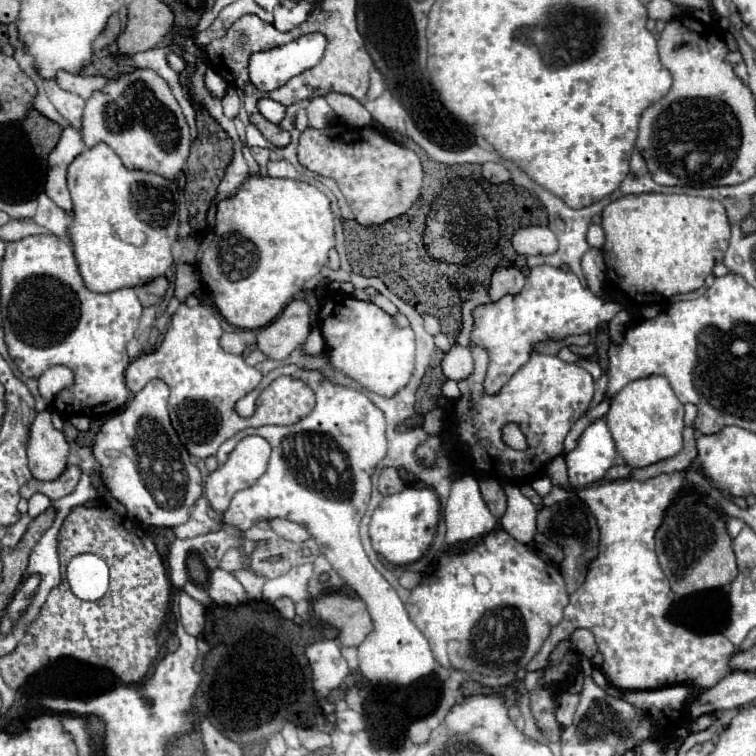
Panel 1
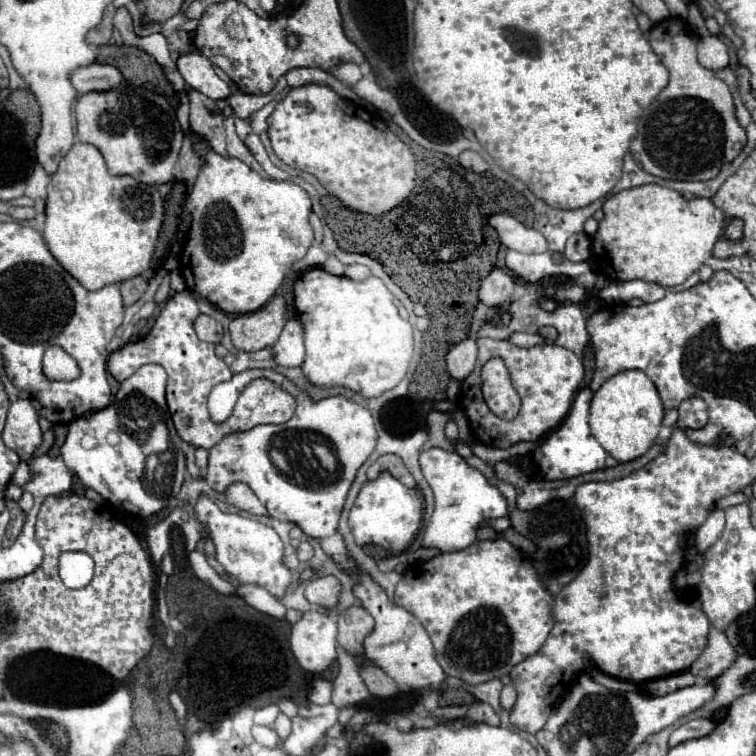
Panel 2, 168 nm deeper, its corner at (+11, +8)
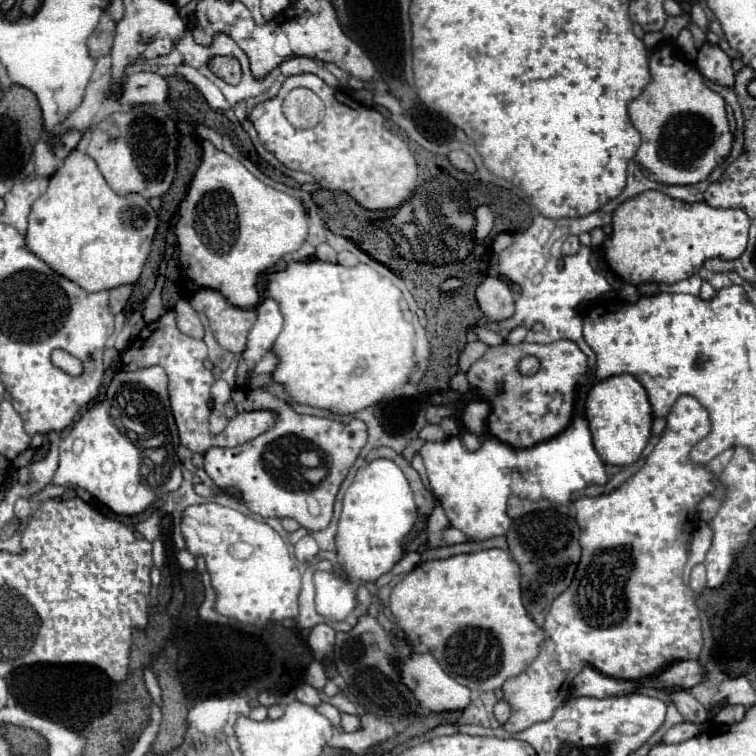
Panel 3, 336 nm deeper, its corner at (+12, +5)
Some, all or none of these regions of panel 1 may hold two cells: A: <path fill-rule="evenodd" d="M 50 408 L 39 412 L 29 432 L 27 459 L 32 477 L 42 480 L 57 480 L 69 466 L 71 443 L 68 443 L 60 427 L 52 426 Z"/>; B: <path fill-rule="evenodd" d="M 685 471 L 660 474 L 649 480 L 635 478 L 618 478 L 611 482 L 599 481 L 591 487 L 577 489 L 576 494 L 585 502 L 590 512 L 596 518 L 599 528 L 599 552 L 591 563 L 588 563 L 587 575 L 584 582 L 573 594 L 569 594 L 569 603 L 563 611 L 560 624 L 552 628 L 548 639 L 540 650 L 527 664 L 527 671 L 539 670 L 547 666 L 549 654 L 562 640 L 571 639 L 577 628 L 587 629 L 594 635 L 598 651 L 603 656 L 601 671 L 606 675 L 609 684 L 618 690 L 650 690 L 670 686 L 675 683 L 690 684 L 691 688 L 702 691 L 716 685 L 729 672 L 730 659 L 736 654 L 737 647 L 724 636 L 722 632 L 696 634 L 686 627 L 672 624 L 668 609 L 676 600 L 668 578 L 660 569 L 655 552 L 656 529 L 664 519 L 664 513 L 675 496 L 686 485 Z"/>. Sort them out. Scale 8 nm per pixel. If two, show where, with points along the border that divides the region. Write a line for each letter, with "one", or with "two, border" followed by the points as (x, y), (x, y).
A: one
B: one

